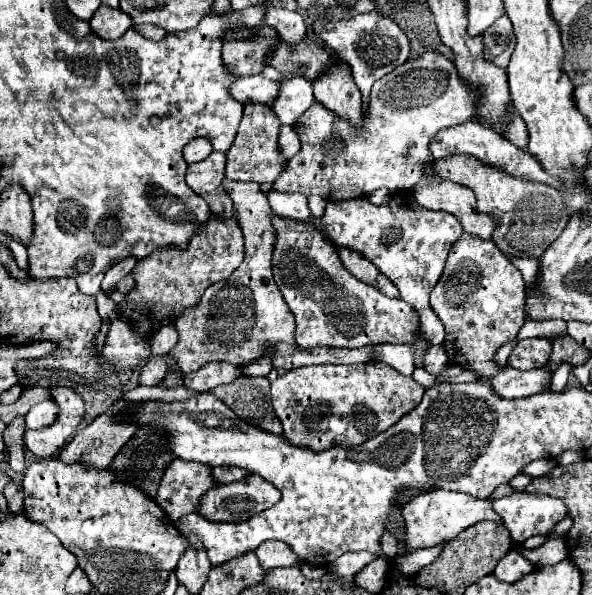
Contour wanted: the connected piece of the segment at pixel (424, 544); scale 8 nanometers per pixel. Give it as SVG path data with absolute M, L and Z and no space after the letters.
M431 490L427 494L419 494L401 510L401 514L407 526L403 540L407 550L431 548L449 542L465 528L483 520L503 524L503 520L499 520L499 514L491 508L491 500L475 500L475 496L467 496L463 492L449 492L449 490Z

